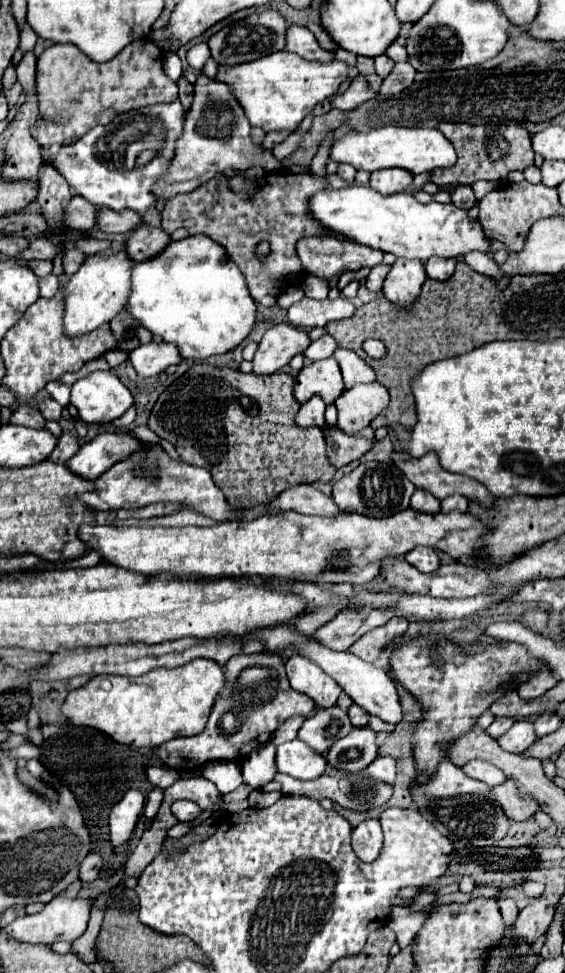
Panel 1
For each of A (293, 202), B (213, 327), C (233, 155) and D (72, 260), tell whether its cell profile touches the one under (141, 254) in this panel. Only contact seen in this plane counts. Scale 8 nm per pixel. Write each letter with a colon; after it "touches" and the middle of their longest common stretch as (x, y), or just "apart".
A: touches (165, 231)
B: touches (152, 258)
C: apart
D: apart

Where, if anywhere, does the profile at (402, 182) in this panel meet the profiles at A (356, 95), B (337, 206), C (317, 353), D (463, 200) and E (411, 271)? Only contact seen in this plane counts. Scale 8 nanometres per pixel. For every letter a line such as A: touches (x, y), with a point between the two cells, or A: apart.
A: apart
B: touches (384, 194)
C: apart
D: apart
E: apart

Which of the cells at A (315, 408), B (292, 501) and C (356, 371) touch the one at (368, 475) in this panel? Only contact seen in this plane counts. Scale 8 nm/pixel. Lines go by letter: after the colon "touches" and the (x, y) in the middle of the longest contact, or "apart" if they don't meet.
A: apart
B: touches (335, 503)
C: apart

